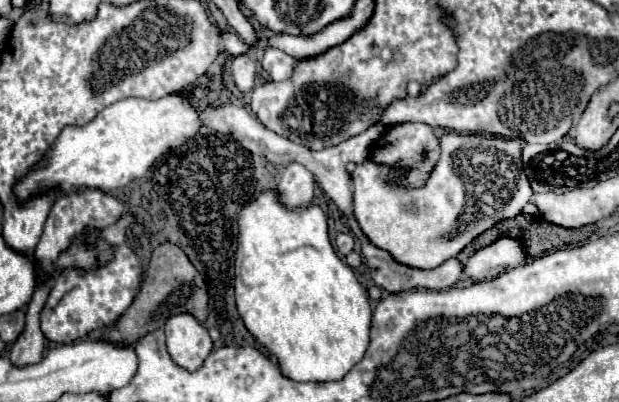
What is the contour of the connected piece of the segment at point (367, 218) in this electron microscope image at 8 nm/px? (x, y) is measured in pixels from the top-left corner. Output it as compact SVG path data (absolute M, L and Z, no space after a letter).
M448 133L440 137L440 159L422 189L402 189L394 185L398 177L390 167L380 167L378 163L364 161L352 173L354 181L354 217L366 235L366 239L378 249L388 251L394 261L414 267L414 269L436 269L450 257L456 257L474 237L490 229L500 219L516 217L522 213L524 205L530 201L532 189L522 171L520 141L482 137L482 135L456 135Z

